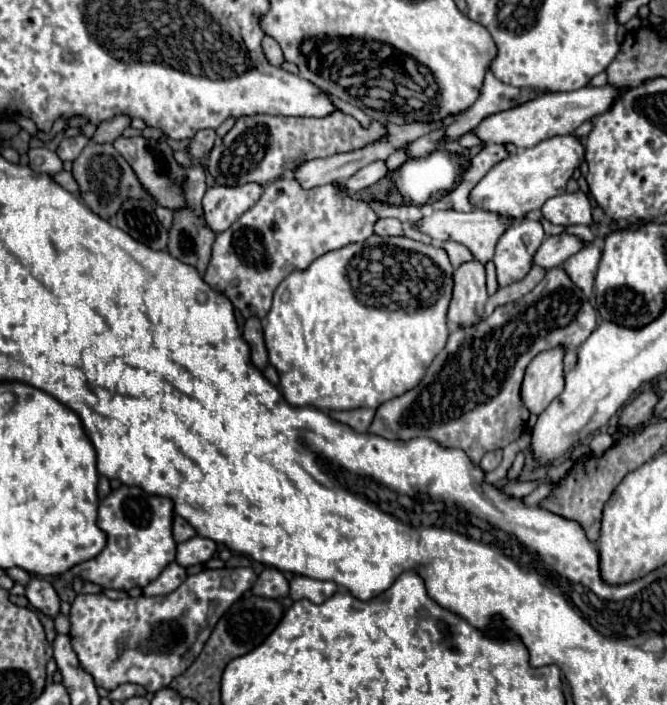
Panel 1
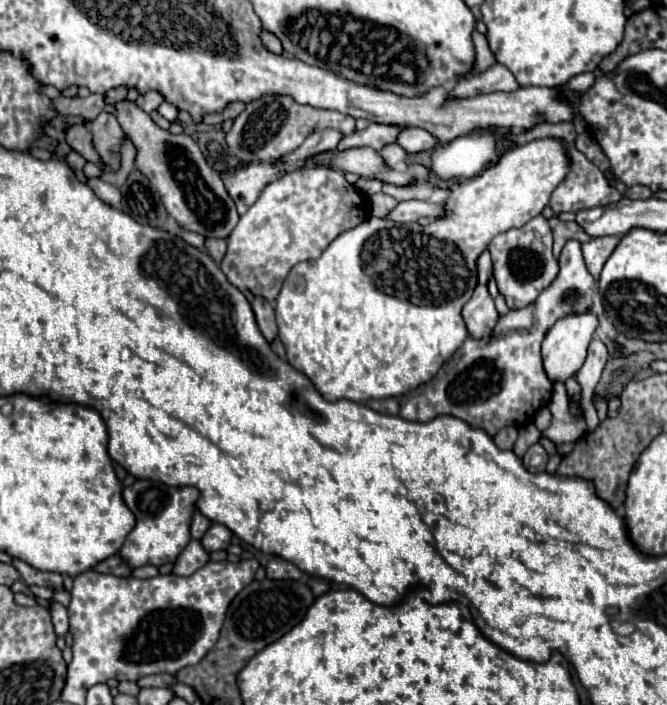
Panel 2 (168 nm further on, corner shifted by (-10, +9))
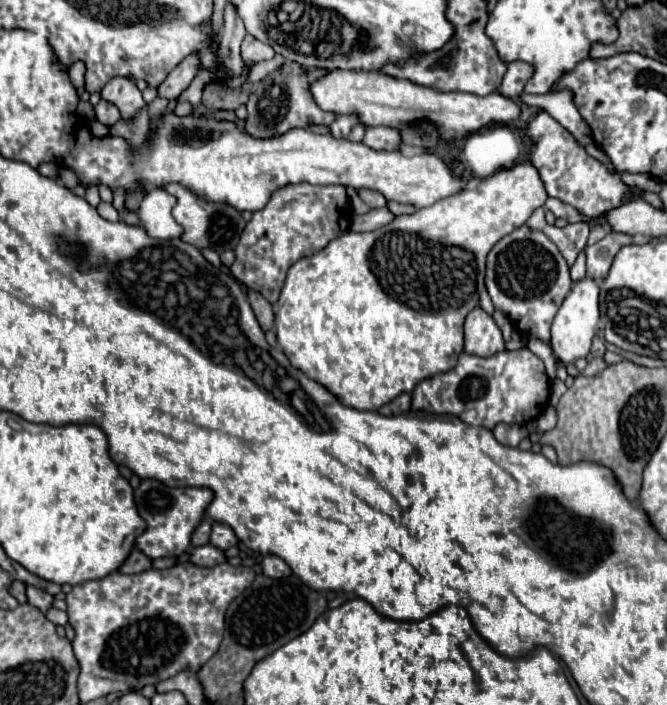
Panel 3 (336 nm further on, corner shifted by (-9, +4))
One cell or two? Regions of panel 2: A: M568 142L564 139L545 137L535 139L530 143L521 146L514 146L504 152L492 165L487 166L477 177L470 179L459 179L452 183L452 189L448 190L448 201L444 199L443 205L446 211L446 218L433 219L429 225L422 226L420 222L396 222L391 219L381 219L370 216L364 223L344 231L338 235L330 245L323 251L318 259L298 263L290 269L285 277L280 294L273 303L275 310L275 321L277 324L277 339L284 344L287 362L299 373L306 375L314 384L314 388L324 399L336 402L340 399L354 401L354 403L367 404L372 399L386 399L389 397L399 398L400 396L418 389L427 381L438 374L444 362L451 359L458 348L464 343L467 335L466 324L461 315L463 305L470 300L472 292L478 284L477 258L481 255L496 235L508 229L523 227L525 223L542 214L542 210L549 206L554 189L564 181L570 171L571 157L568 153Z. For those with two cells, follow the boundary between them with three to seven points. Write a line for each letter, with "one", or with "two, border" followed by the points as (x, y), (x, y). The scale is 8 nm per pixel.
A: one

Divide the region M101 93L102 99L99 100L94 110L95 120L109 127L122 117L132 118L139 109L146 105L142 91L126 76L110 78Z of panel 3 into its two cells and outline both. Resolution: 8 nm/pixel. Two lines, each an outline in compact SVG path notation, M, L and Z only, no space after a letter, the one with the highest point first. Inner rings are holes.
M126 76L110 78L101 90L102 99L117 106L121 117L132 118L139 109L144 108L146 100L143 99L142 91L137 88L135 82Z
M100 99L97 106L95 106L95 120L106 126L113 126L115 122L118 122L122 117L117 106L111 102L106 102L104 99Z

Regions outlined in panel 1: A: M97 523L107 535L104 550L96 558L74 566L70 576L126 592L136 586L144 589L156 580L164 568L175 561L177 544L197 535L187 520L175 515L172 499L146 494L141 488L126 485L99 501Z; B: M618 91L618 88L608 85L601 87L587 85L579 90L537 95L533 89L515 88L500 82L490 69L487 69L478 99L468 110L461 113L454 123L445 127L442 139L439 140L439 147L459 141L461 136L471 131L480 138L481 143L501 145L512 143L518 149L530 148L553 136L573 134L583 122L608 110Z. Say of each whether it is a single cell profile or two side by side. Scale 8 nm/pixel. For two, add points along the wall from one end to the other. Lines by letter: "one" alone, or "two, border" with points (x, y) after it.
A: two, border (174, 514), (172, 519), (172, 537), (177, 543)
B: two, border (536, 95), (518, 105), (489, 114), (470, 130)

